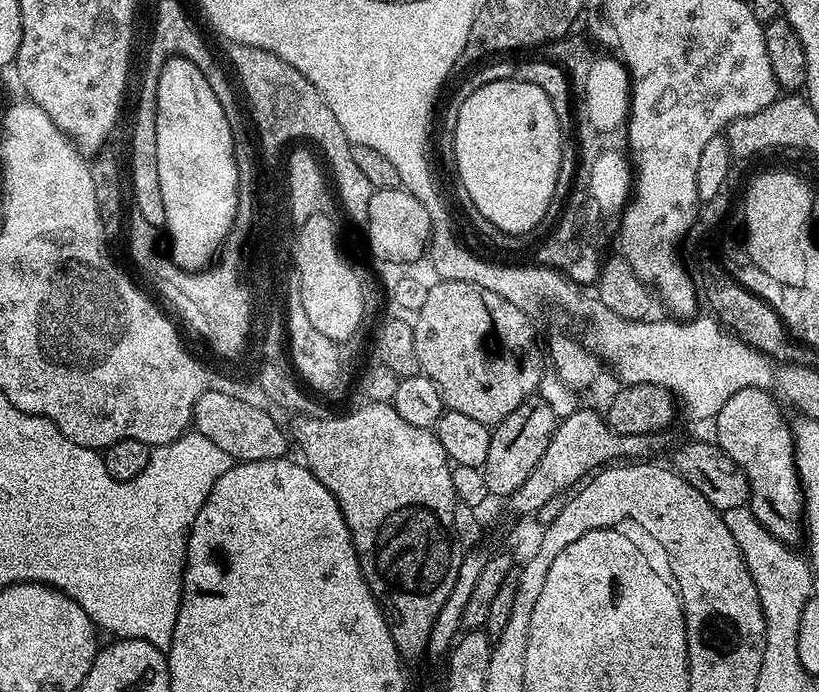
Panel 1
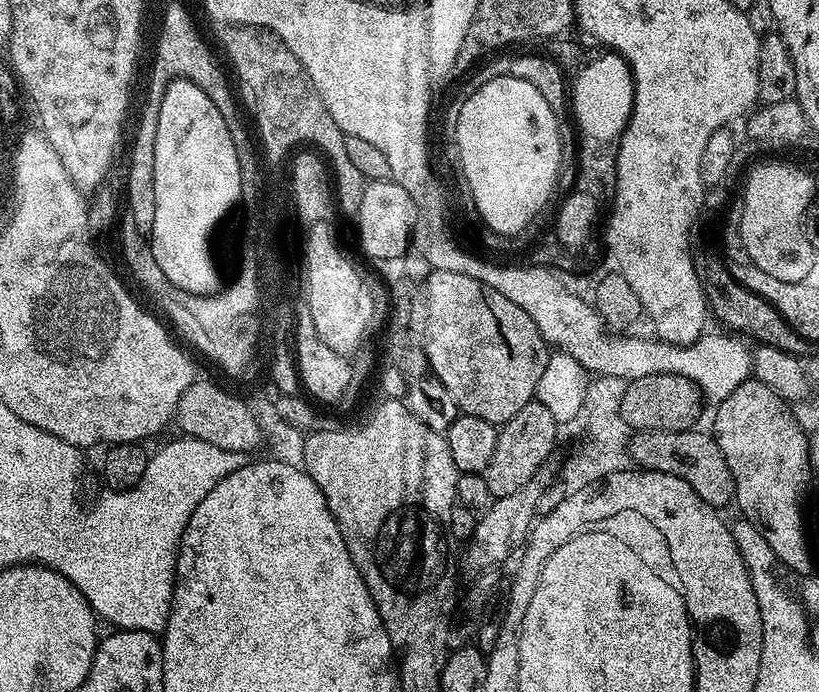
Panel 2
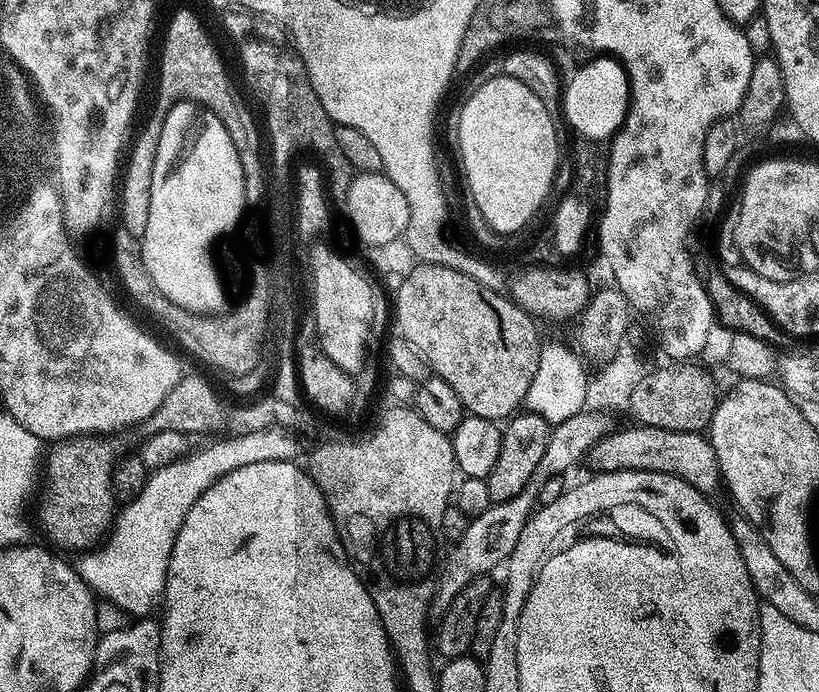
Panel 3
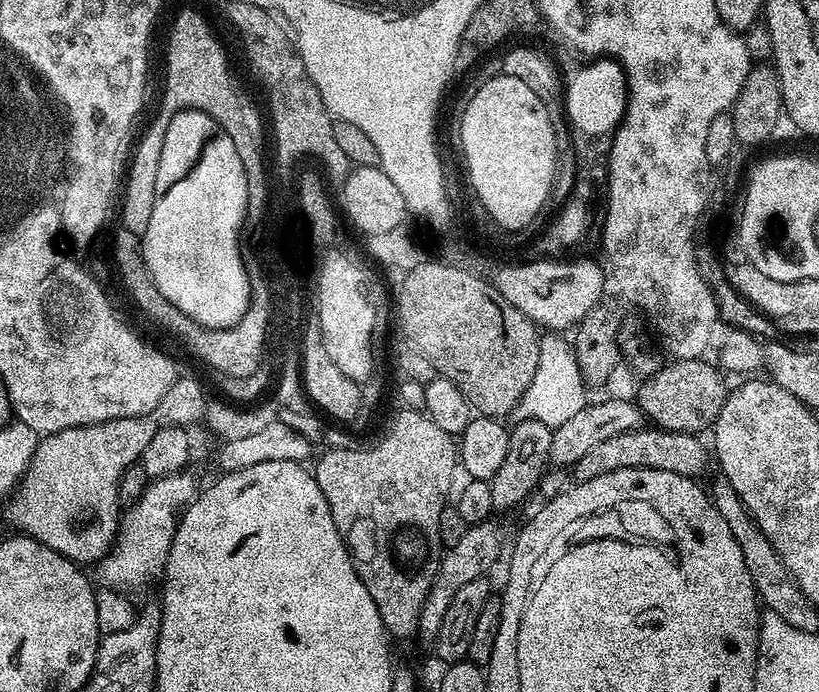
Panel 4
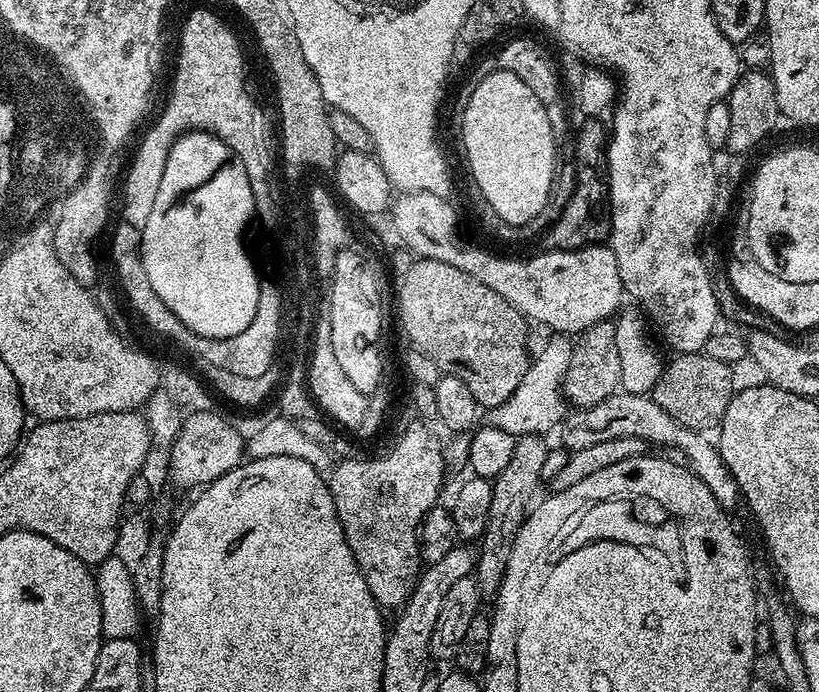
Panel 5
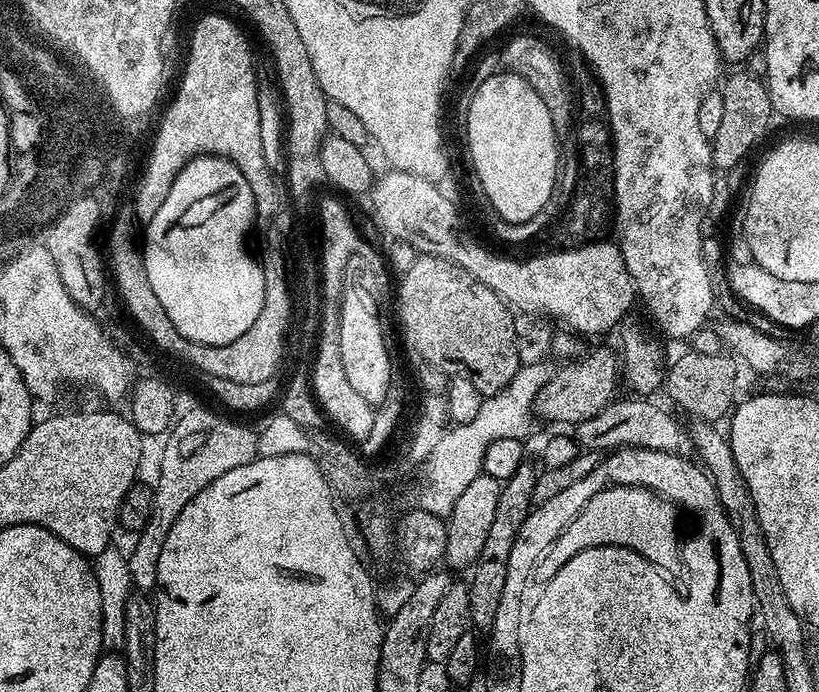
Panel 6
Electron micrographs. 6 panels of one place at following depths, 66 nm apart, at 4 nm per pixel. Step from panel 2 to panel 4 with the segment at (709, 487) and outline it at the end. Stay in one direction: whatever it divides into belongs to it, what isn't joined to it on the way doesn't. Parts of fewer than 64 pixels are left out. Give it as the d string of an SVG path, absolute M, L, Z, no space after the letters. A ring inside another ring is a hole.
M641 426L631 428L629 432L614 434L614 438L605 438L594 446L594 450L589 450L582 454L582 458L574 466L574 476L577 481L598 478L598 474L610 474L610 470L622 470L623 468L653 468L654 470L670 470L674 474L682 474L693 478L700 478L700 475L708 468L710 464L710 452L704 449L704 444L699 435L691 432L667 432L664 428L655 426Z

